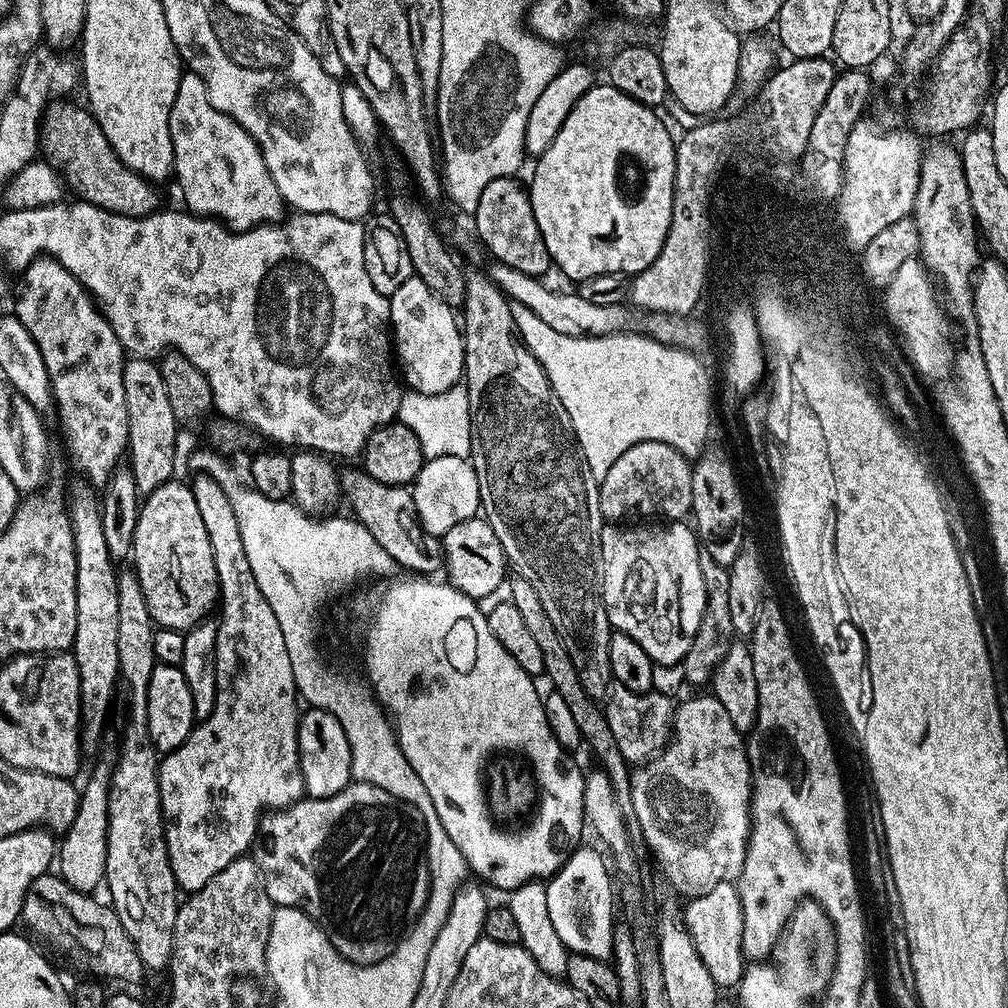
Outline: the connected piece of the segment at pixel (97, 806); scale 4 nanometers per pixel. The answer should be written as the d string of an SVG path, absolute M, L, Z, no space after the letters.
M104 760L96 764L88 785L80 792L80 809L74 822L63 833L58 844L58 874L72 888L89 894L105 883L106 856L108 850L108 791L112 785L113 765Z

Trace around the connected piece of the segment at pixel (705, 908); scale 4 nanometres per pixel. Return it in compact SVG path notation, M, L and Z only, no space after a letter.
M729 882L714 886L701 896L693 896L683 905L684 925L702 962L706 962L706 970L710 970L710 978L714 978L717 989L735 989L744 976L746 957L742 950L742 906L740 893L735 883Z

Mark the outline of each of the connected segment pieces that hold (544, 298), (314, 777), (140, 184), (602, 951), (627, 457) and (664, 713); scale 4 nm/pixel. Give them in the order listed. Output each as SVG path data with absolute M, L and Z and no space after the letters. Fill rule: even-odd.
M494 262L487 267L488 277L503 291L504 295L515 303L527 306L532 313L537 314L546 326L567 337L604 337L625 333L626 309L624 304L611 304L601 306L582 298L578 292L568 294L566 292L554 292L546 288L541 279L522 274L505 264Z
M309 707L308 713L301 715L296 730L296 741L300 751L300 772L304 775L304 791L311 799L321 800L338 794L343 788L353 783L352 778L352 755L350 754L350 742L346 738L346 730L334 714L330 714L321 708Z
M53 99L45 107L39 143L43 159L53 168L62 170L67 187L71 191L73 188L85 204L96 204L123 216L150 216L157 211L161 207L160 192L156 189L159 187L121 162L87 107L79 108L64 100L67 99Z
M580 846L565 860L556 875L547 881L546 910L550 910L550 922L554 922L554 931L567 946L569 953L578 956L589 956L599 960L608 960L612 956L612 880L608 877L608 868L604 865L605 857L592 848Z
M657 440L638 442L630 446L606 470L606 478L598 481L600 512L608 522L624 522L627 516L663 518L680 522L692 511L692 470L689 457L683 456L674 446ZM664 516L664 517L656 517Z
M611 681L607 686L604 711L618 748L629 764L645 763L663 751L671 737L674 704L671 697L656 691L637 693L626 690L622 683Z

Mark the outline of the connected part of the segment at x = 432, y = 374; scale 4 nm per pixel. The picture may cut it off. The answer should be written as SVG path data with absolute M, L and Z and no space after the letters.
M413 278L402 282L402 286L394 290L390 297L390 332L394 337L394 352L398 357L399 367L400 364L404 367L403 379L406 384L408 379L407 387L411 391L442 394L461 383L464 376L464 337L457 313L446 302L442 302L442 298L435 296L426 282Z

